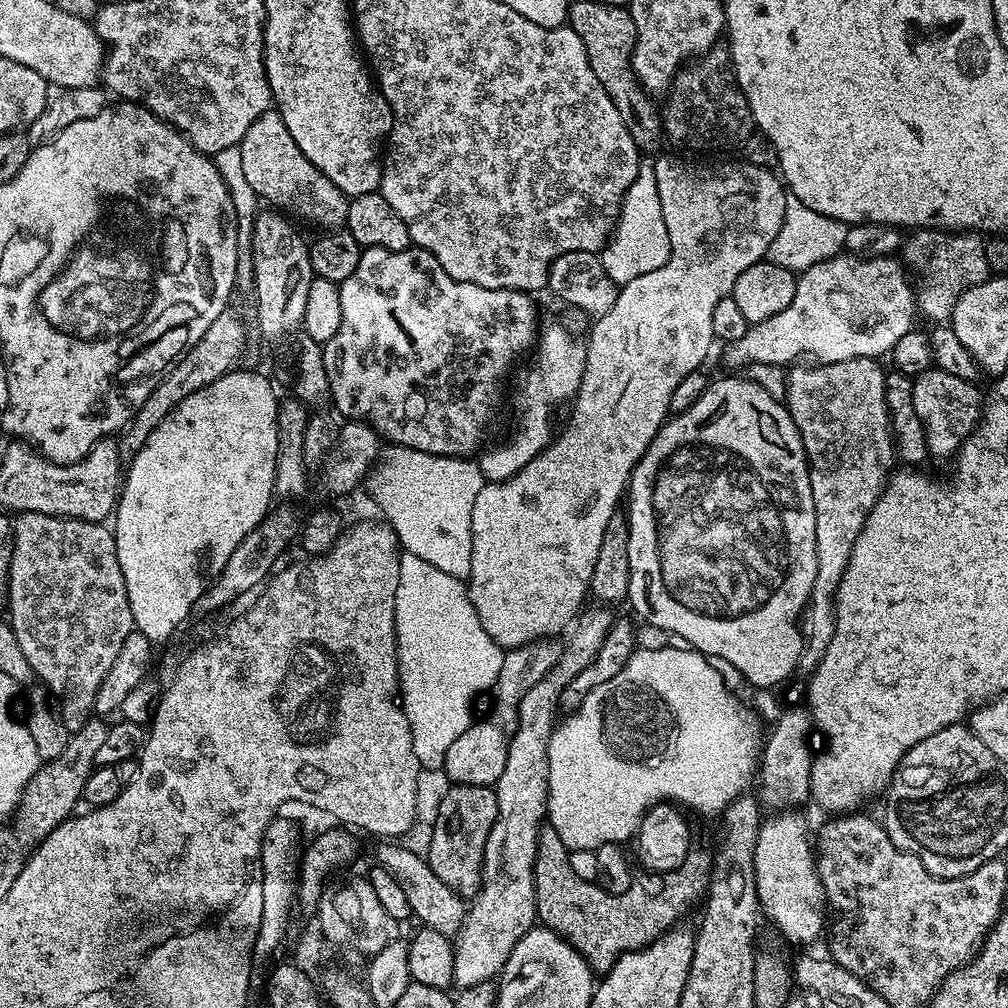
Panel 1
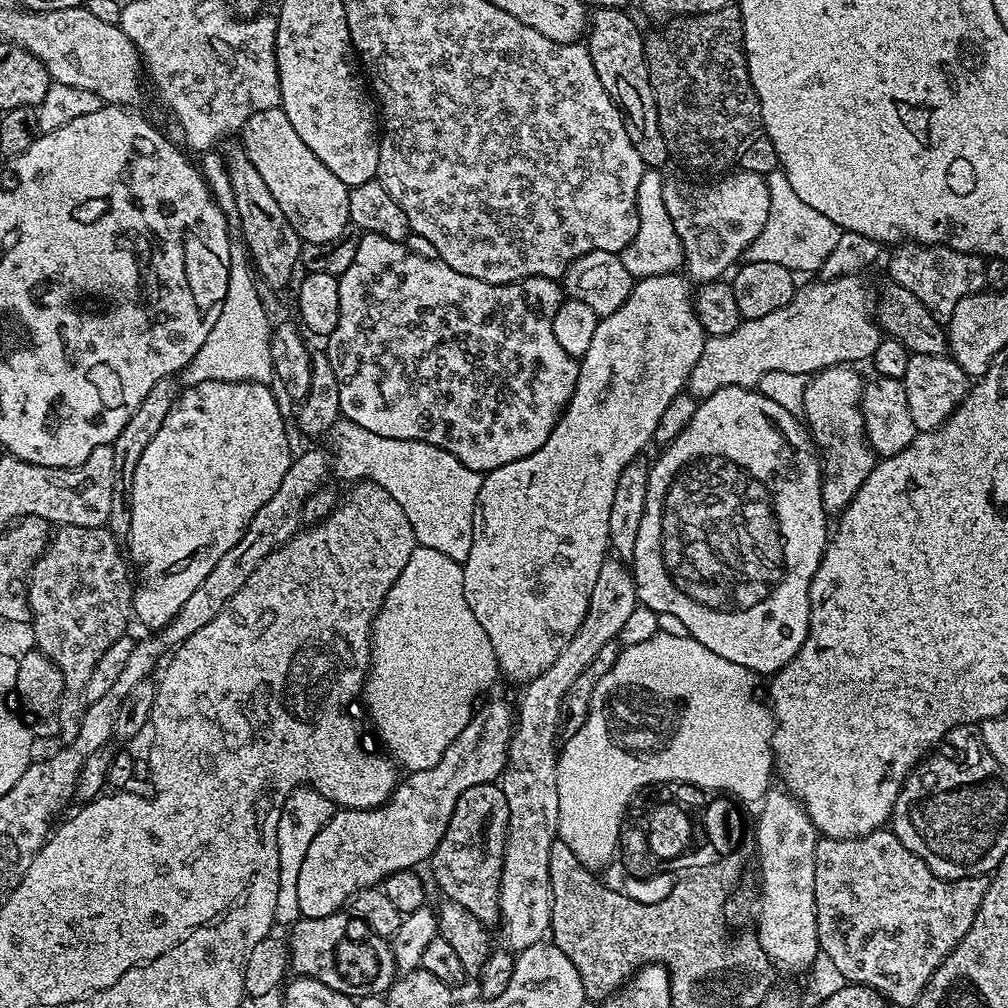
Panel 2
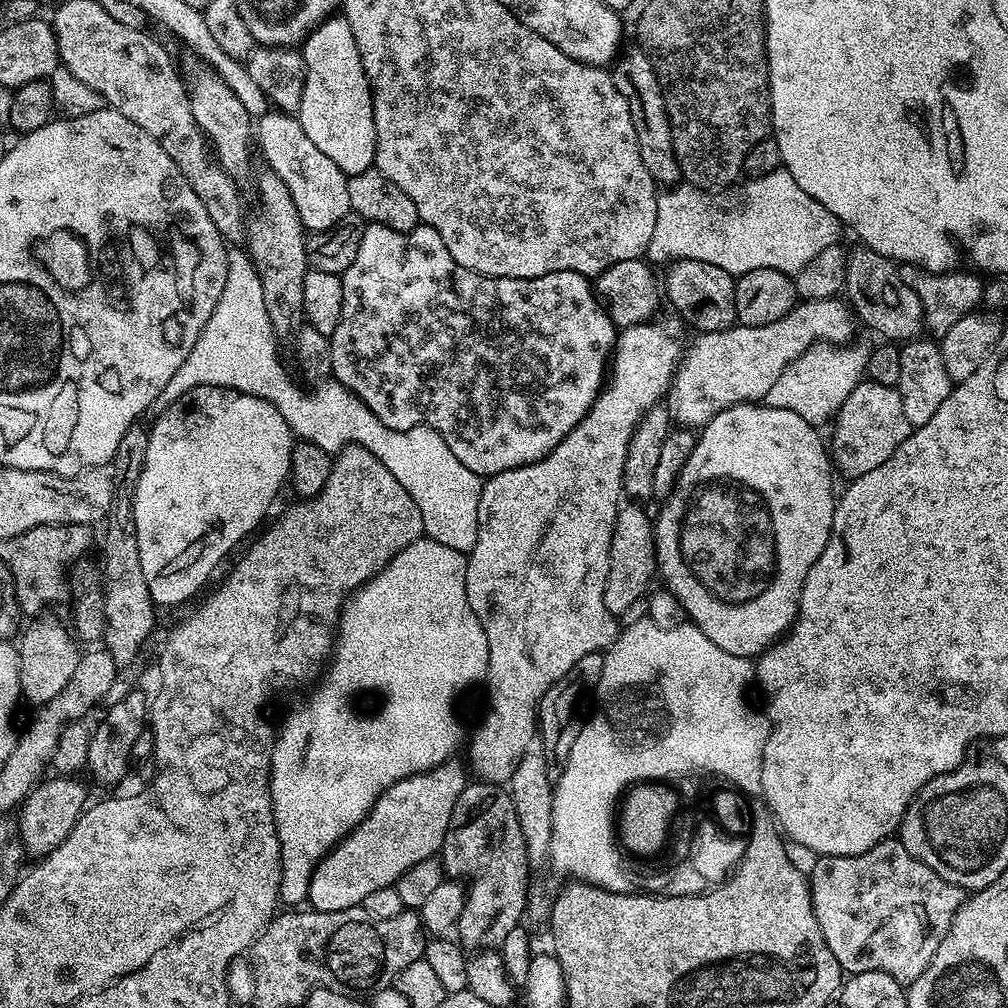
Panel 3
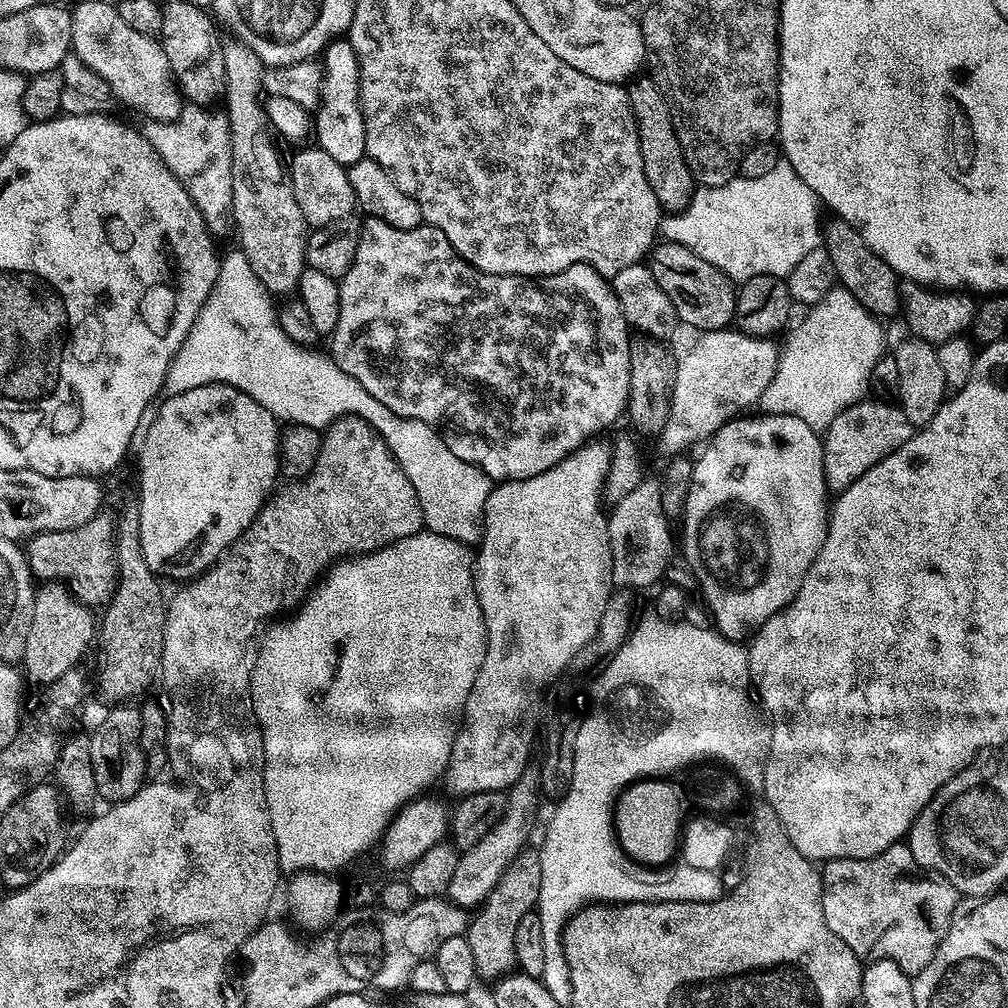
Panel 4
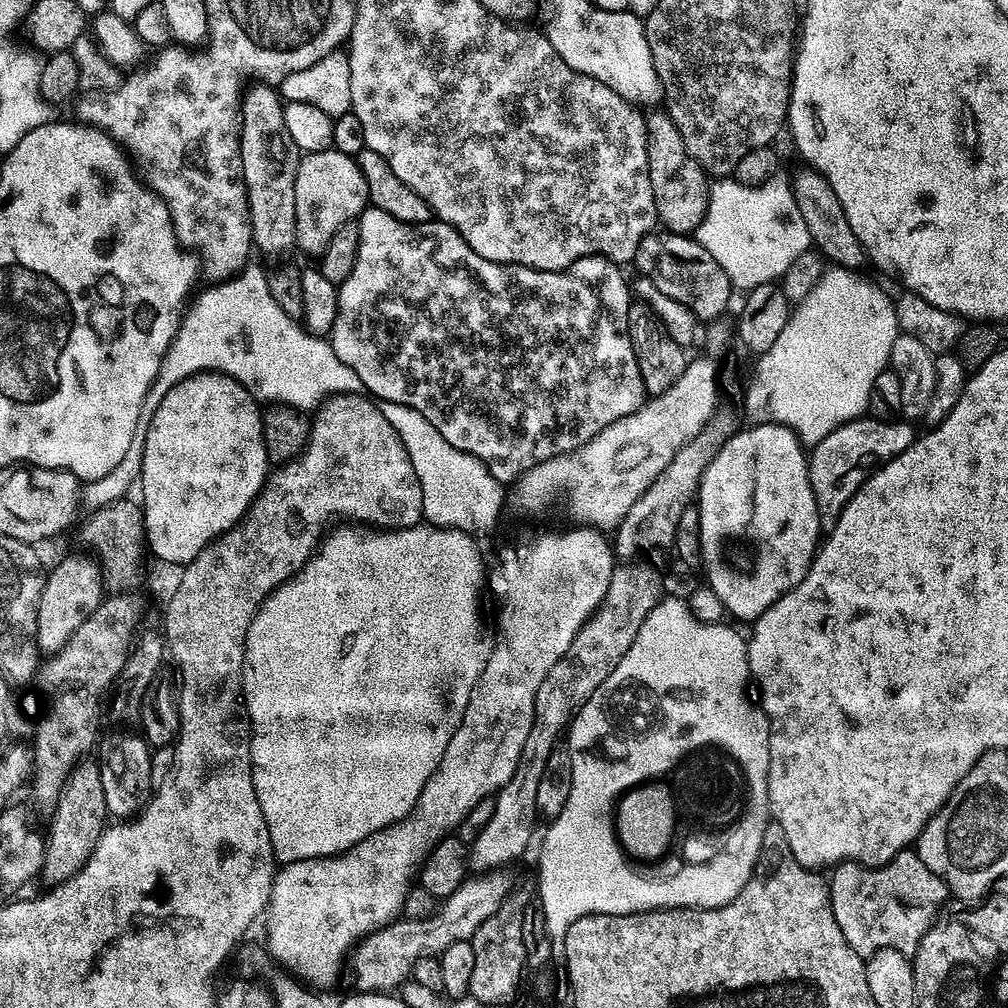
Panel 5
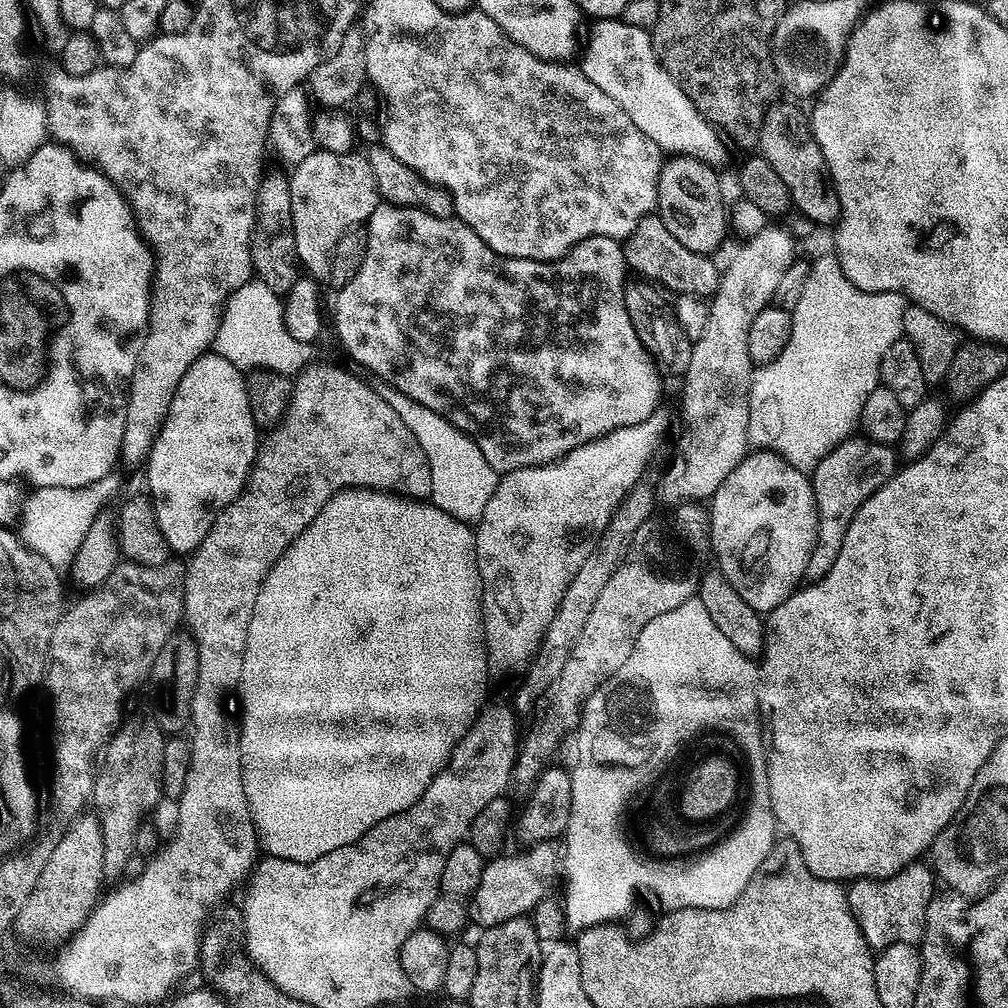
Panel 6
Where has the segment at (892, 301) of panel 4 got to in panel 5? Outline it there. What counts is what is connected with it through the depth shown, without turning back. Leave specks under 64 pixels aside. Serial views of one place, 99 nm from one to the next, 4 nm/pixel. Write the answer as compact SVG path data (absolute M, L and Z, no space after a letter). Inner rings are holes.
M807 166L791 177L792 193L798 202L798 210L802 210L802 218L806 218L806 230L810 230L810 238L815 251L838 268L863 269L866 264L864 247L858 242L854 230L850 230L850 222L846 222L846 210L838 202L838 194L830 186L830 182L822 173Z

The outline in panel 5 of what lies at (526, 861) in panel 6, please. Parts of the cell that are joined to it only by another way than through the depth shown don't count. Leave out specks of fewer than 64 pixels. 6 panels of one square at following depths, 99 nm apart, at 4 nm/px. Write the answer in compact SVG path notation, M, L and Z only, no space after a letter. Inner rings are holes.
M493 870L469 875L468 879L454 890L454 894L443 897L429 920L401 918L362 940L355 951L356 988L361 992L388 992L399 989L411 977L412 963L423 956L439 957L446 946L454 942L471 940L482 922L493 919L504 904L512 888L512 876L508 870Z

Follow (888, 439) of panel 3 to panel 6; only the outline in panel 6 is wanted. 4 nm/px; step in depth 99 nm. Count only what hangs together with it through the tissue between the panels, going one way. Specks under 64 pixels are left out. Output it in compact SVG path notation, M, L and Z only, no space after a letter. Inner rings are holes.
M853 434L834 446L834 450L830 450L830 454L826 454L811 469L818 530L806 573L809 581L819 580L830 570L830 566L834 566L834 558L838 558L838 550L842 550L842 538L846 530L850 530L850 522L858 514L862 502L866 502L874 490L878 490L898 471L896 452L891 444L870 440L863 434Z

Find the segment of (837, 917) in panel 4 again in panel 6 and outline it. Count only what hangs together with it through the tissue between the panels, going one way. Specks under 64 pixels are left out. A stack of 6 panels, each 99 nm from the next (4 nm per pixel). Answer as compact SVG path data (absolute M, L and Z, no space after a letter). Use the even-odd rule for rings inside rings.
M913 862L885 880L854 880L847 885L848 905L869 949L879 950L921 939L924 915L934 895L932 880L934 872L927 863Z

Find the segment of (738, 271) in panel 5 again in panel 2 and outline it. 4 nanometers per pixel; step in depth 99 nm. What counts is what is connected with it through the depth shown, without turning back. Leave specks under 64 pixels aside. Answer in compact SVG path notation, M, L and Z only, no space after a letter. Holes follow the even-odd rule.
M645 170L642 182L638 182L638 234L619 253L620 261L630 270L633 278L661 276L667 272L676 272L684 264L684 247L680 245L678 234L674 230L674 222L666 212L664 201L665 181L660 180L661 173L656 170ZM784 171L771 172L766 179L770 190L770 218L766 218L762 234L758 234L758 238L754 238L748 247L747 262L774 262L778 266L786 266L794 274L819 273L822 262L826 262L827 256L834 251L842 229L830 222L826 214L802 202Z

